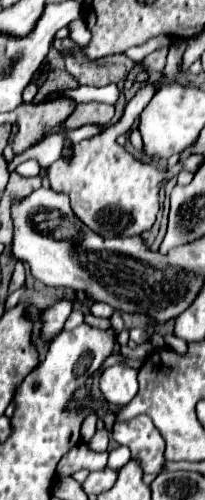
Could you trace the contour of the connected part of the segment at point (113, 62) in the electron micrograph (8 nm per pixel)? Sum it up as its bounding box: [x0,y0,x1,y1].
[54,38,134,86]

